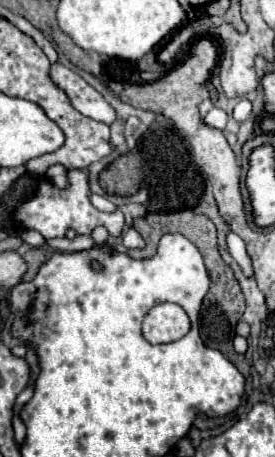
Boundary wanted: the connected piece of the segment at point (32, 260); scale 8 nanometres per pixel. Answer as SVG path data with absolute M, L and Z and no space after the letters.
M31 248L31 250L23 256L25 262L27 262L27 272L25 272L25 278L23 278L23 280L31 280L31 278L37 274L39 266L47 260L47 256L49 256L49 252L47 252L45 248Z

